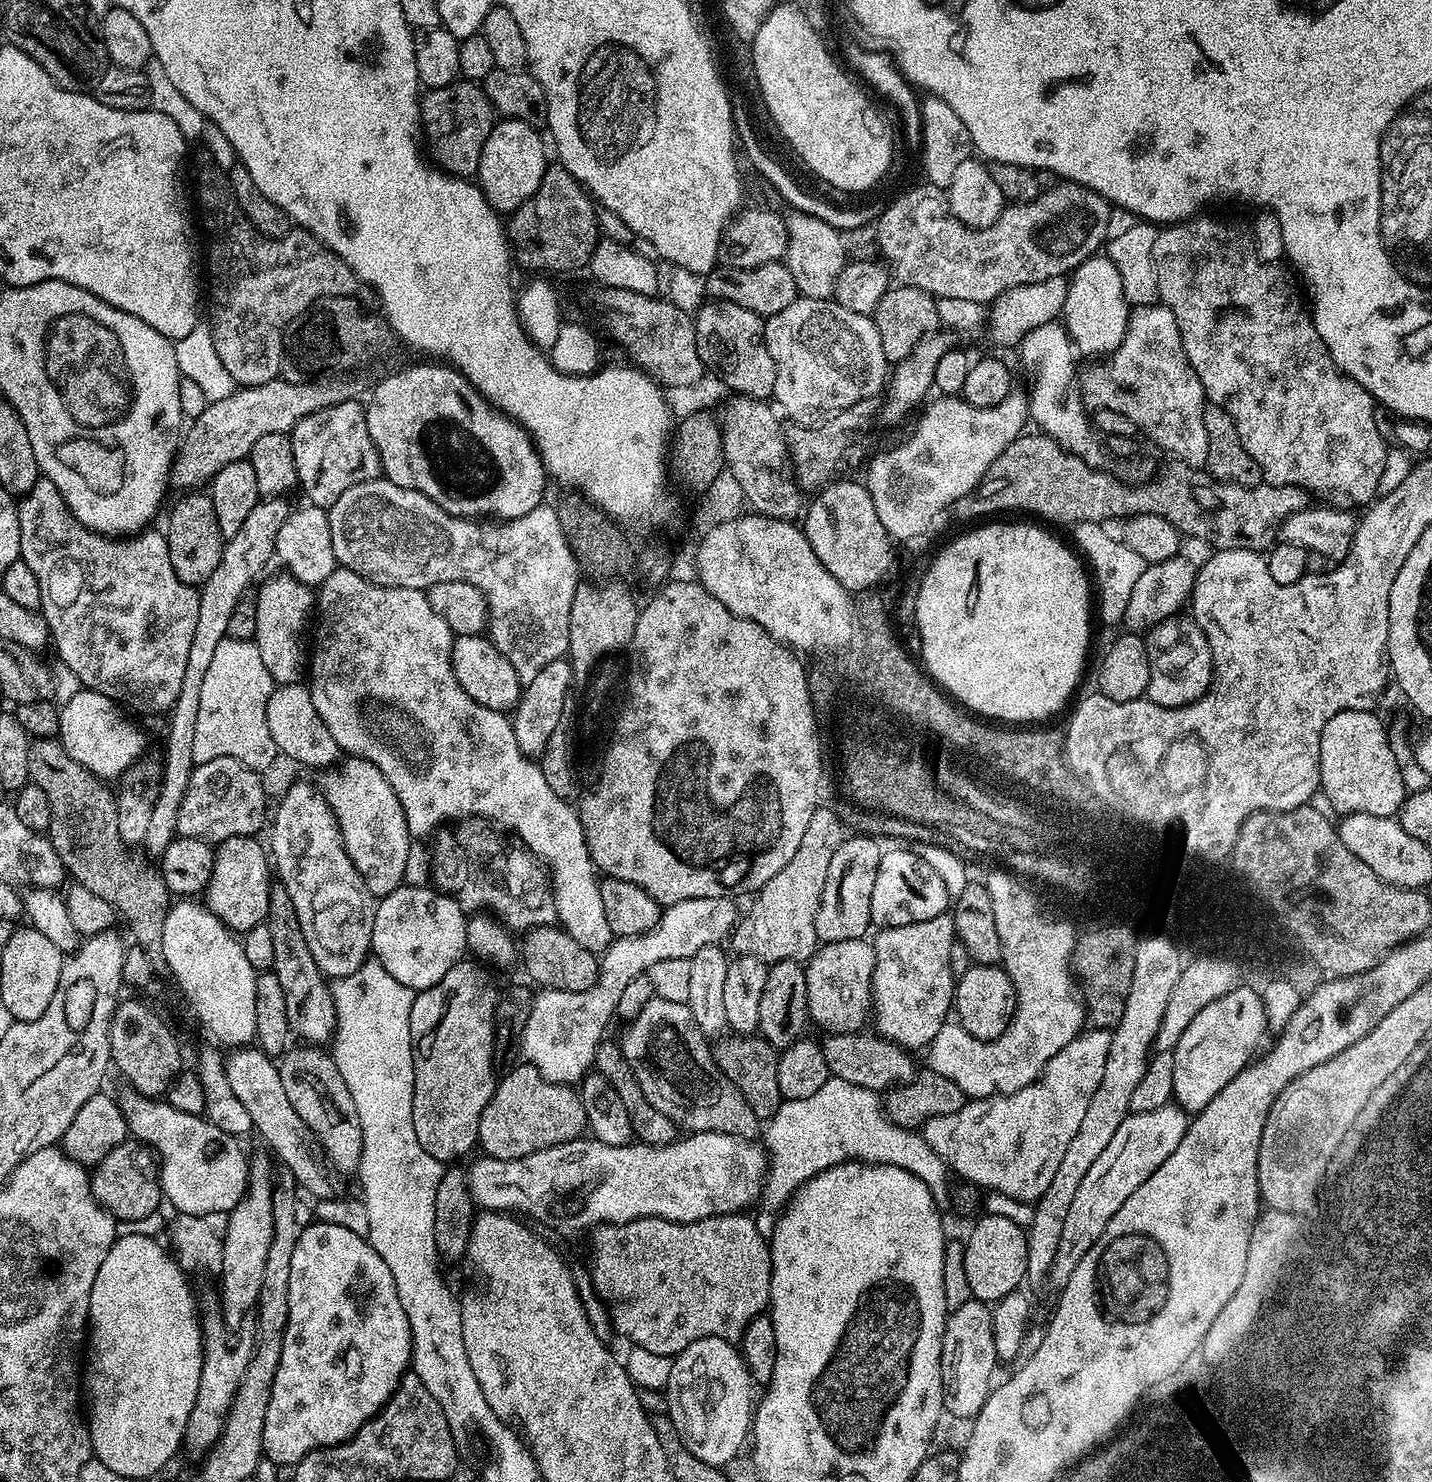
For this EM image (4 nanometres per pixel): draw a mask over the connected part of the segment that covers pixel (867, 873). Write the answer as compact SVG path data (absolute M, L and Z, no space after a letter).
M849 835L834 850L834 858L830 858L830 870L826 870L826 886L822 890L822 898L818 906L816 919L817 941L829 944L830 942L846 942L867 937L868 928L873 927L870 914L870 894L874 894L874 878L878 878L878 862L882 855L881 841L868 835Z

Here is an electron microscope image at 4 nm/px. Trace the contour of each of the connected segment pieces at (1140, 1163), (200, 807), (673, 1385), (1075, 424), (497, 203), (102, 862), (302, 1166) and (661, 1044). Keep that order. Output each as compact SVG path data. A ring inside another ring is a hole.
M1172 1102L1146 1114L1131 1113L1124 1119L1074 1194L1074 1203L1070 1205L1062 1229L1064 1244L1058 1244L1056 1257L1060 1264L1052 1264L1051 1272L1068 1272L1068 1264L1072 1264L1068 1256L1072 1256L1072 1252L1080 1252L1072 1240L1092 1240L1092 1236L1100 1236L1110 1218L1118 1214L1116 1204L1126 1202L1126 1198L1130 1198L1130 1194L1134 1194L1134 1190L1138 1190L1138 1186L1142 1186L1142 1182L1146 1182L1146 1178L1150 1178L1150 1174L1154 1174L1154 1170L1158 1170L1174 1150L1178 1150L1178 1142L1182 1142L1189 1123L1189 1113Z
M214 758L210 762L202 762L192 769L192 777L190 778L190 786L186 786L182 802L178 806L178 818L176 819L176 831L186 838L198 838L202 842L213 846L219 846L223 840L230 838L238 838L239 836L256 836L259 828L266 824L266 816L264 820L264 784L261 773L255 772L250 766L246 766L242 762L238 762L238 758Z
M711 1336L686 1346L672 1364L666 1387L668 1419L674 1422L686 1450L694 1458L727 1466L741 1455L740 1447L749 1439L754 1415L754 1383L744 1357L729 1341Z
M1106 254L1083 260L1071 273L1062 321L1043 324L1026 334L1018 345L1020 360L1032 370L1032 392L1027 393L1029 417L1052 416L1052 429L1046 434L1059 442L1060 436L1098 436L1086 405L1074 385L1078 380L1078 364L1072 361L1072 340L1088 358L1104 358L1122 342L1128 325L1130 305L1123 294L1121 275ZM1069 336L1069 337L1068 337ZM1072 339L1072 340L1071 340ZM1085 412L1085 413L1084 413Z
M501 119L493 123L492 133L486 138L476 171L480 189L490 206L501 214L511 214L538 190L544 177L546 159L541 133L521 120Z
M56 738L32 740L28 778L50 798L50 826L46 836L60 855L65 873L90 890L90 894L98 894L98 898L106 898L106 902L114 905L122 920L128 923L136 939L135 947L146 950L153 969L163 969L162 930L166 926L170 893L155 867L147 868L142 861L128 857L129 849L118 830L118 800L108 789L111 787L86 770L86 766L74 762Z
M245 1046L229 1051L224 1065L234 1096L241 1099L242 1106L246 1106L255 1135L260 1135L272 1147L271 1155L277 1161L280 1159L286 1171L296 1179L297 1185L303 1191L305 1188L317 1201L336 1198L341 1173L333 1167L310 1126L302 1122L297 1111L290 1106L277 1061L266 1055L259 1046Z
M654 998L650 1002L646 1002L646 1006L642 1008L633 1020L627 1021L623 1025L624 1033L618 1037L618 1043L622 1054L626 1058L626 1062L630 1066L630 1070L634 1070L634 1078L638 1082L638 1086L642 1086L642 1094L646 1094L646 1102L650 1102L650 1106L654 1106L654 1110L658 1110L662 1114L666 1114L666 1118L670 1118L681 1129L693 1132L721 1132L722 1134L730 1134L731 1136L741 1136L743 1140L755 1141L762 1132L762 1120L754 1114L754 1110L750 1110L750 1106L746 1102L746 1098L742 1098L742 1094L734 1085L726 1078L726 1074L722 1074L722 1070L716 1065L716 1059L712 1056L712 1044L709 1037L702 1034L702 1030L694 1022L694 1018L690 1014L687 1004L679 1004L678 1002L666 1002L659 998Z

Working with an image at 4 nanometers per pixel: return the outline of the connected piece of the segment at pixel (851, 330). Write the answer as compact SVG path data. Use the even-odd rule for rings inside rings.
M800 296L786 310L765 319L764 333L776 371L772 396L782 412L784 407L783 415L788 415L789 421L808 422L811 416L819 412L845 412L847 408L871 401L871 396L885 391L890 376L890 361L886 354L882 354L882 338L878 338L876 322L872 316L854 314L854 310L846 310L846 306L836 303L835 299L815 300L809 296Z

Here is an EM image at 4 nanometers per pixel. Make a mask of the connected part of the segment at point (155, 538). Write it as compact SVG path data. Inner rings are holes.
M41 479L25 496L19 497L16 513L20 527L20 559L34 570L42 586L44 621L48 623L51 647L60 660L81 680L85 689L95 689L136 712L167 713L176 704L182 680L186 678L186 660L190 642L198 626L200 593L174 574L170 566L168 538L163 531L145 530L131 538L113 538L90 530L66 506L66 498L54 482Z

